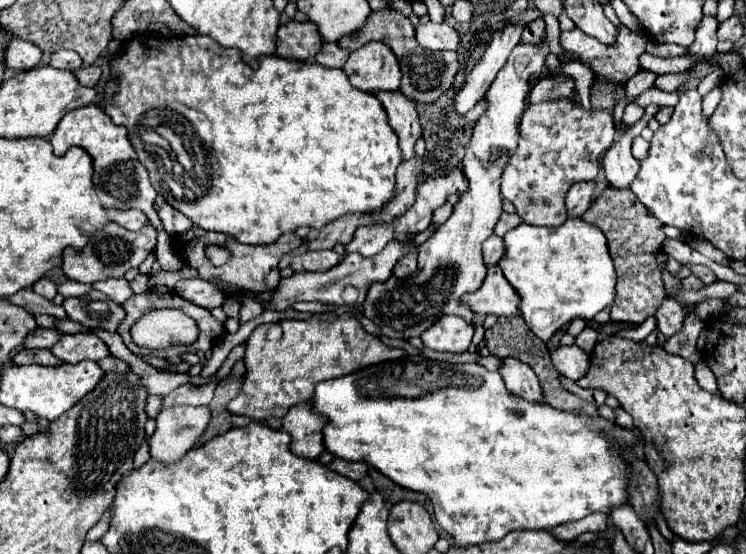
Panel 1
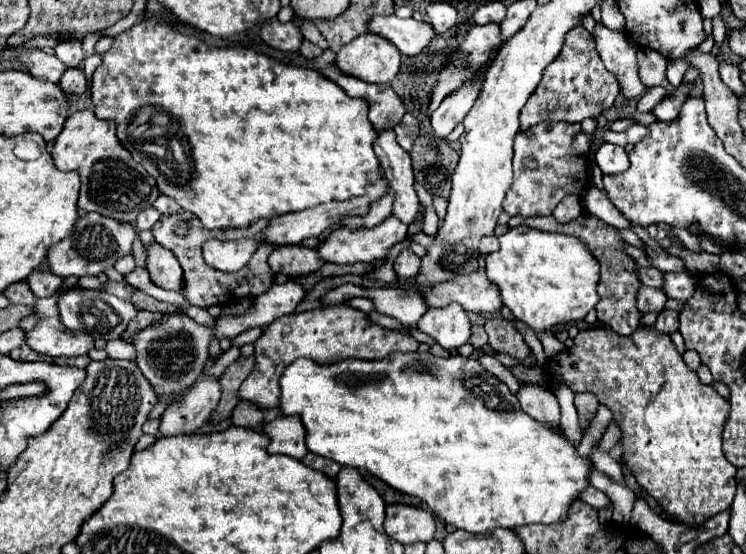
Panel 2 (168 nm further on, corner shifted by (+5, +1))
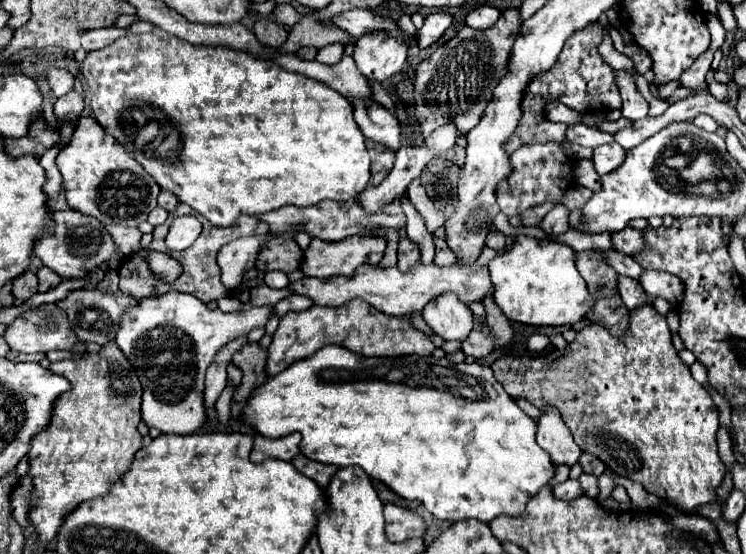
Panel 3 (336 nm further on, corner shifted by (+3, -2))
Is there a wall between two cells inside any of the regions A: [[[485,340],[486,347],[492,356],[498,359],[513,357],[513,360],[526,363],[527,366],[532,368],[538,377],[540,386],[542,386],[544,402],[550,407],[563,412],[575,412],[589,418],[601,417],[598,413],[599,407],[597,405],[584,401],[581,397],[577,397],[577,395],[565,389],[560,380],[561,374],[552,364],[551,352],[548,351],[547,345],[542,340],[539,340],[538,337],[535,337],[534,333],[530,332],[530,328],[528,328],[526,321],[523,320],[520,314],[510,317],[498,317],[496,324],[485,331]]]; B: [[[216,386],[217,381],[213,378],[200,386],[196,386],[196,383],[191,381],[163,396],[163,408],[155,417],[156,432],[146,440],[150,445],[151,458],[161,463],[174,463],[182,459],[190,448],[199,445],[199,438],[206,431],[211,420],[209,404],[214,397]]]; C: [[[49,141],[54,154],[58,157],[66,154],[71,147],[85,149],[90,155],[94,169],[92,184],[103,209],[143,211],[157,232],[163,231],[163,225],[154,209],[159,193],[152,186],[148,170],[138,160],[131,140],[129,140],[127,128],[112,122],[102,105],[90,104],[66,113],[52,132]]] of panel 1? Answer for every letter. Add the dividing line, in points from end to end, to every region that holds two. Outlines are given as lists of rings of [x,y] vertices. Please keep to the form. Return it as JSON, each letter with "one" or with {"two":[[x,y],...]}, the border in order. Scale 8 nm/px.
{"A":"one","B":{"two":[[208,405],[175,404],[163,408]]},"C":"one"}

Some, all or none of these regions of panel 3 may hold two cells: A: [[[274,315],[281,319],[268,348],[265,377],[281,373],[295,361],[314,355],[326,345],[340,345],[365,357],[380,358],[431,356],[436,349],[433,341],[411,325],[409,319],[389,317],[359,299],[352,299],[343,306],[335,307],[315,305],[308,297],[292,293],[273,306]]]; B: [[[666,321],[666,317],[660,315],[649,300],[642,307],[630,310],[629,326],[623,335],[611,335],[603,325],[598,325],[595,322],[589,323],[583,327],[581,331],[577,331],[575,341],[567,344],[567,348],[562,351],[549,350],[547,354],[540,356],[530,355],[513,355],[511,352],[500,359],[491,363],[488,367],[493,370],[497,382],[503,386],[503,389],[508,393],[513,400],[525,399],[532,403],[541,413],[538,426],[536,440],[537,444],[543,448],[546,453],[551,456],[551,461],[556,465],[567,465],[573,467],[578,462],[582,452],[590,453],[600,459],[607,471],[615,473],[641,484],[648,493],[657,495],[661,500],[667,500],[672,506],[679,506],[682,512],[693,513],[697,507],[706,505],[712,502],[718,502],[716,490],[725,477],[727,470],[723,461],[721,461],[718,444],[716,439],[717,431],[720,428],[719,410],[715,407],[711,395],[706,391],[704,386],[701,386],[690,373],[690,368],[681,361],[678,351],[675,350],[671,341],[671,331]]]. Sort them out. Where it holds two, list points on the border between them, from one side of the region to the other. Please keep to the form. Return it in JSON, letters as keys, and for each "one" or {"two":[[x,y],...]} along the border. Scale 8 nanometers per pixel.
{"A":{"two":[[312,304],[301,310],[291,310],[279,317]]},"B":{"two":[[542,412],[547,407],[551,407],[560,415],[581,452]]}}

